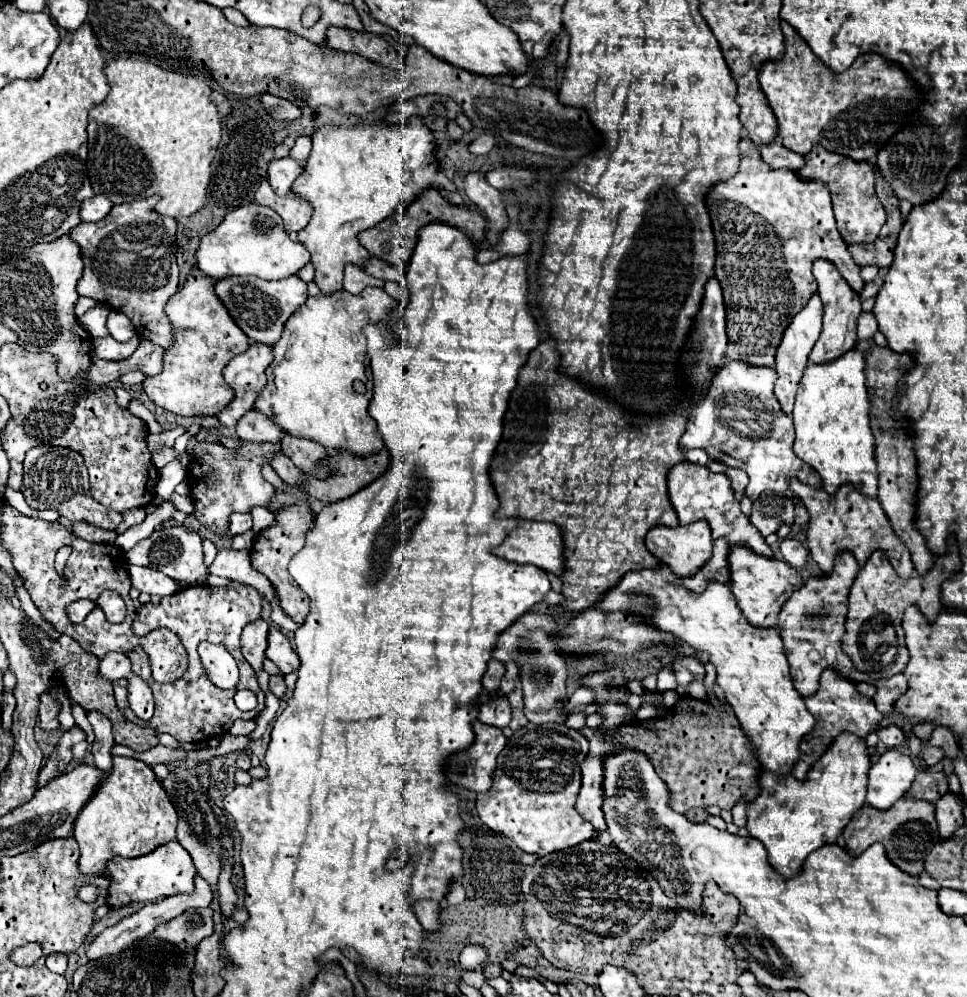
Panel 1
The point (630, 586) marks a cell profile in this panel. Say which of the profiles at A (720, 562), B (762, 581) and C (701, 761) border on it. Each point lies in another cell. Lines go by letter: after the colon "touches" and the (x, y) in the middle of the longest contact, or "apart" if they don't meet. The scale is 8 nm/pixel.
A: touches (703, 591)
B: touches (742, 612)
C: touches (757, 760)

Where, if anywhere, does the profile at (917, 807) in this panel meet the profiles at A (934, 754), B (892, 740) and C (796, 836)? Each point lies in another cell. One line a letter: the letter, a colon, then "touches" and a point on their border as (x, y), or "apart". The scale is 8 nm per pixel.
A: apart
B: apart
C: touches (848, 822)

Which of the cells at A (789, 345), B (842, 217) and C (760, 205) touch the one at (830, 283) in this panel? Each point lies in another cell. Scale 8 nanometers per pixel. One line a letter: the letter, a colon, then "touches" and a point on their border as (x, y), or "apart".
A: touches (821, 325)
B: apart
C: touches (836, 269)

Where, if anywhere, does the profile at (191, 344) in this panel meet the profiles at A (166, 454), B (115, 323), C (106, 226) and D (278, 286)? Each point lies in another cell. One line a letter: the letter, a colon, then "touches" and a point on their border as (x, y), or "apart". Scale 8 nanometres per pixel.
A: apart
B: apart
C: touches (168, 319)
D: touches (230, 314)

